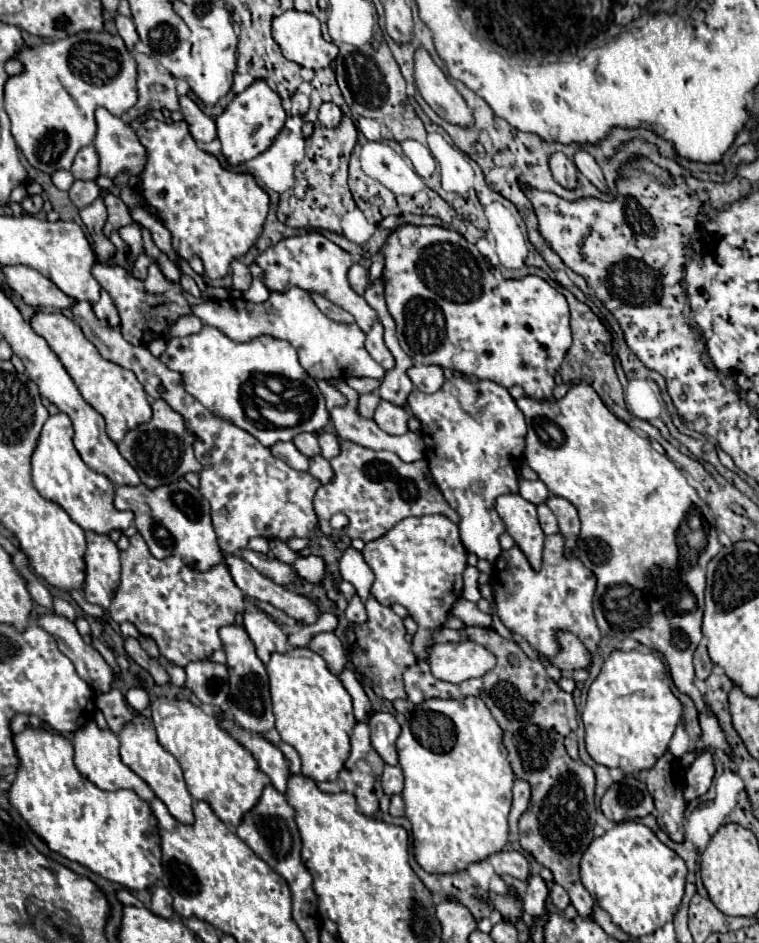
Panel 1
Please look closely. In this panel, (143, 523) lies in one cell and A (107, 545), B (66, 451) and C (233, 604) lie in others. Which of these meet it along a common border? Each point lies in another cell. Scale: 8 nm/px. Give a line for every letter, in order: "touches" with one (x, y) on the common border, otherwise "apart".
A: apart
B: touches (119, 509)
C: touches (174, 554)

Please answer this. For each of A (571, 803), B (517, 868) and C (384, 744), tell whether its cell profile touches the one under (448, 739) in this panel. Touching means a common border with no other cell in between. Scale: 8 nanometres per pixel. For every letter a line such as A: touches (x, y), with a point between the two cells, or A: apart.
A: touches (489, 712)
B: touches (497, 851)
C: touches (395, 746)

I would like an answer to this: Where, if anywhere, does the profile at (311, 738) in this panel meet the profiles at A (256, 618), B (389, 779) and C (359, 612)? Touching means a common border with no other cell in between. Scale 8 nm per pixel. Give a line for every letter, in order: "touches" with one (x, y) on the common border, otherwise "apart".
A: touches (279, 652)
B: apart
C: apart

